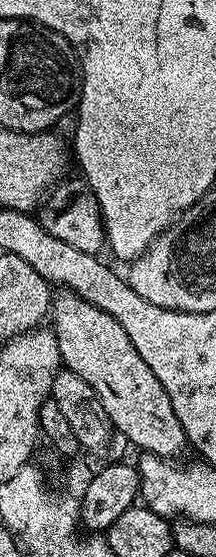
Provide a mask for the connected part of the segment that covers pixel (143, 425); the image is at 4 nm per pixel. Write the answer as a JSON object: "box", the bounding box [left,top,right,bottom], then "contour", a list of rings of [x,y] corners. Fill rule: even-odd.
{"box":[51,289,186,459],"contour":[[[62,289],[51,302],[51,329],[57,337],[64,369],[75,372],[95,388],[113,429],[129,442],[138,446],[138,451],[154,454],[160,458],[176,459],[181,449],[186,449],[185,433],[171,408],[163,384],[155,380],[155,372],[143,364],[143,356],[135,352],[131,336],[123,332],[123,324],[109,316],[95,304],[87,304],[74,292]]]}

